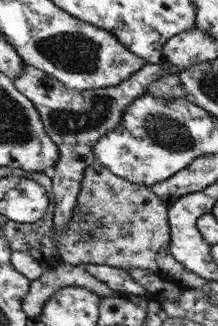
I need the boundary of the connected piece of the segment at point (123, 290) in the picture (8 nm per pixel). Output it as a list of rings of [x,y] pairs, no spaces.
[[[84,264],[83,268],[86,269],[86,272],[92,274],[94,278],[97,278],[100,282],[105,282],[120,294],[133,294],[143,301],[150,297],[150,293],[146,291],[146,288],[136,282],[126,269],[106,264]]]

